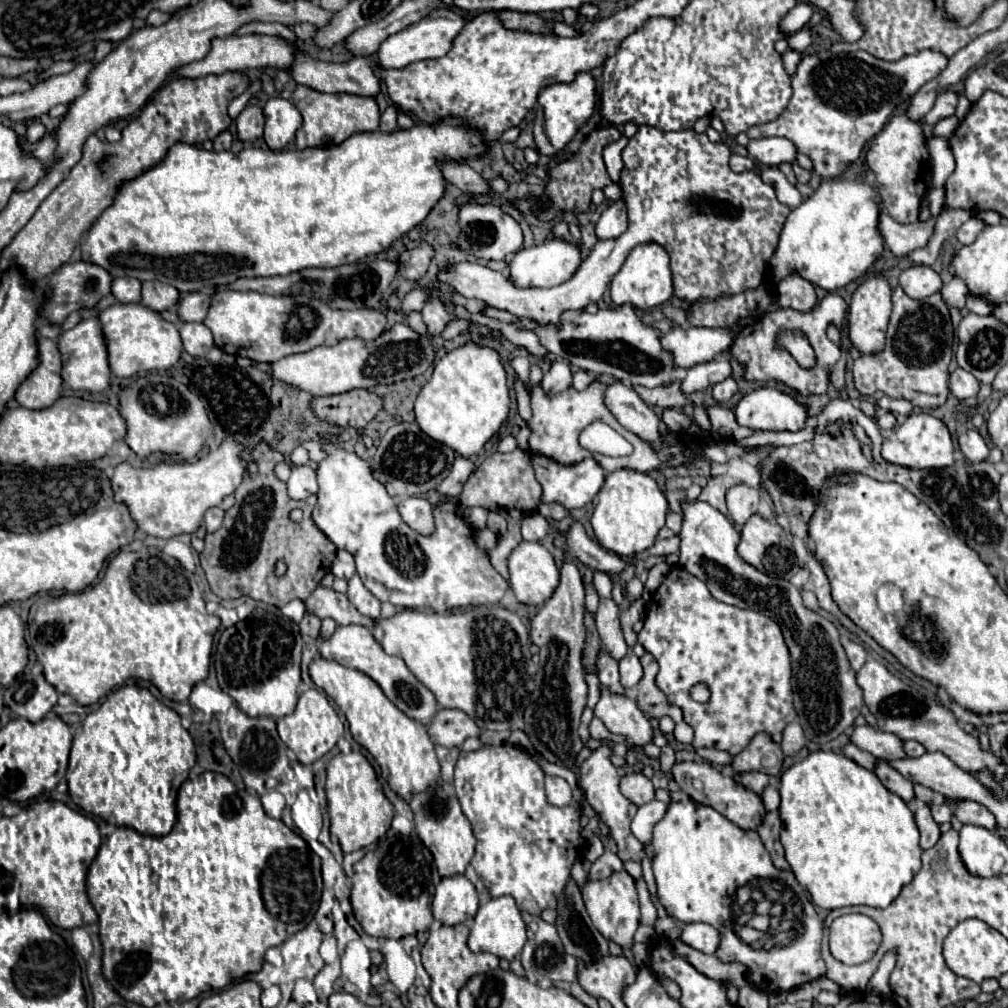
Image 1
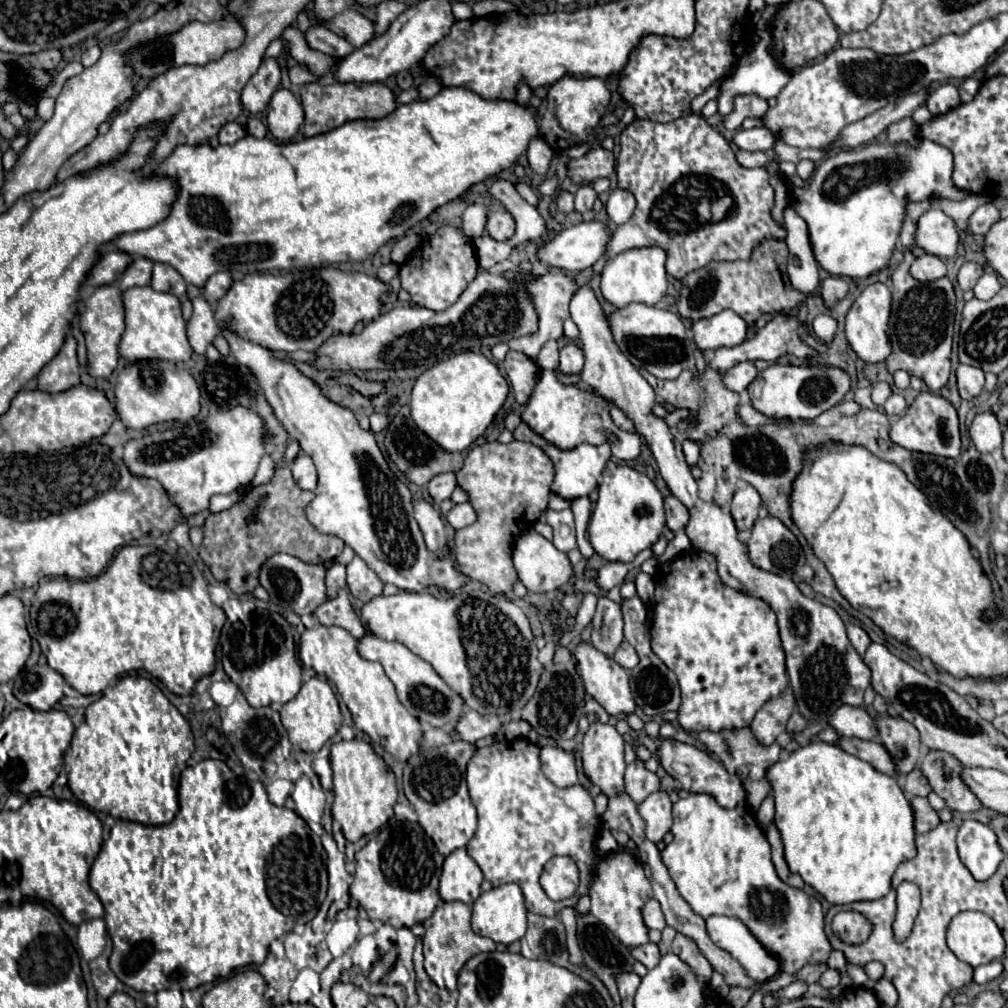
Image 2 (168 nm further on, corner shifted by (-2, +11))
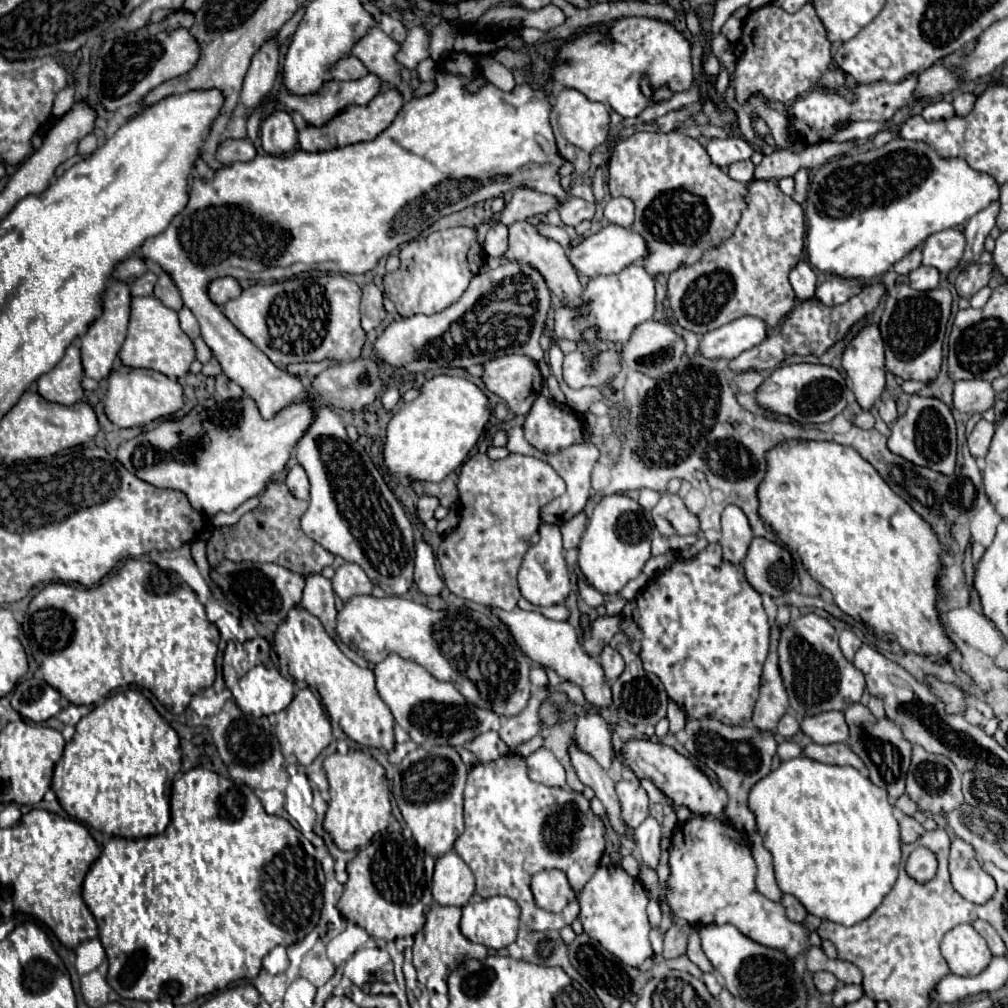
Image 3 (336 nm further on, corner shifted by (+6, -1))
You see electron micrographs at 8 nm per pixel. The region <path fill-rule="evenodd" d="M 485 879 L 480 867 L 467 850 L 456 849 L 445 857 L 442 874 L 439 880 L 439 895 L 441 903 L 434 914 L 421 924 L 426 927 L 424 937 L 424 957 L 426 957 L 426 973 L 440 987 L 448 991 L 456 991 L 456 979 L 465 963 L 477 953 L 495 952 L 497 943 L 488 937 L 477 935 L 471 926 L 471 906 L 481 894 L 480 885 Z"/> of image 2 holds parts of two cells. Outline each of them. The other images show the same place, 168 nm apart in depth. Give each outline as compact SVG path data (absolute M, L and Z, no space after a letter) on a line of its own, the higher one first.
M456 849L445 857L439 880L439 895L445 902L461 901L473 906L481 894L480 885L485 879L480 867L467 850Z
M461 901L441 903L434 910L434 914L421 923L426 927L424 937L424 957L426 957L426 973L428 977L440 987L448 991L456 991L456 979L465 963L477 953L495 952L497 943L488 937L477 935L471 926L471 906Z

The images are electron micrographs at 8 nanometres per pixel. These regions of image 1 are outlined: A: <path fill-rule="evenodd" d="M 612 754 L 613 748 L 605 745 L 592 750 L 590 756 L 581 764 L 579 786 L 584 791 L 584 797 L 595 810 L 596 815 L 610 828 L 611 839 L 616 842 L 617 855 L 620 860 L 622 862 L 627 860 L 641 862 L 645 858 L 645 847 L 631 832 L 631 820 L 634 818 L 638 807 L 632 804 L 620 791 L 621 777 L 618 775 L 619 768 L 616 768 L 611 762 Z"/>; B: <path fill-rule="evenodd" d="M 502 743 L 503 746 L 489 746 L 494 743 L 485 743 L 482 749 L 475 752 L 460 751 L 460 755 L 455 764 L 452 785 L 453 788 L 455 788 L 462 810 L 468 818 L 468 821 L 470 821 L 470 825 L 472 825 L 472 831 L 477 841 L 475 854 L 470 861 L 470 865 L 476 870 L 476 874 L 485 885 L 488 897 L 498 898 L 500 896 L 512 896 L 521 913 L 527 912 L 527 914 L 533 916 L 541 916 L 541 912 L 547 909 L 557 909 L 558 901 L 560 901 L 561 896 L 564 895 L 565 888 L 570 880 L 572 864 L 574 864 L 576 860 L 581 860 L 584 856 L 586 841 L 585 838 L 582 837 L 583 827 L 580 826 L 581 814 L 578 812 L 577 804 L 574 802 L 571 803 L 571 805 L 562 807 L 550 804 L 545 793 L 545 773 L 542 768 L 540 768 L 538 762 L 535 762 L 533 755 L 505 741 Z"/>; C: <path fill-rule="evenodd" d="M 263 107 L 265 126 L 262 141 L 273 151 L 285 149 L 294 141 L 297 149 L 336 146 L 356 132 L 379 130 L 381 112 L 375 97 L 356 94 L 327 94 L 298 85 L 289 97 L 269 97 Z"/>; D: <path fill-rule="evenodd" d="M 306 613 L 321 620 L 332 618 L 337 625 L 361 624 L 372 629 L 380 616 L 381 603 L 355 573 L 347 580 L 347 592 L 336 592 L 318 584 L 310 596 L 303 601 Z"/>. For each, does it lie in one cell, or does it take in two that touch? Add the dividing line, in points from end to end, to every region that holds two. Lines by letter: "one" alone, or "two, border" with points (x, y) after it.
A: one
B: one
C: two, border (289, 96), (302, 119), (302, 123), (293, 137), (294, 140)
D: two, border (345, 593), (344, 595), (347, 599), (361, 613), (374, 619)

